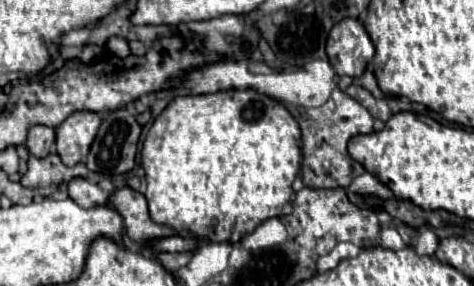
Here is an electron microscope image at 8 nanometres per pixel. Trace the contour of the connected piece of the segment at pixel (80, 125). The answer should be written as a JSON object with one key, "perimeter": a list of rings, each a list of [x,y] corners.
{"perimeter":[[[75,112],[57,128],[57,154],[65,166],[75,166],[85,160],[99,126],[101,114]]]}

